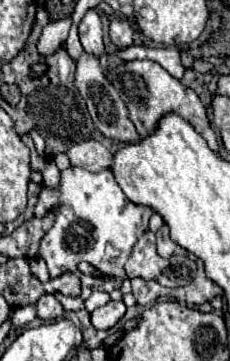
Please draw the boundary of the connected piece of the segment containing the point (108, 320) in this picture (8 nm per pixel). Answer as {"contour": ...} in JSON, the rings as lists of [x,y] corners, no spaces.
{"contour":[[[109,301],[107,305],[103,307],[97,307],[93,313],[91,313],[91,323],[95,329],[111,329],[121,317],[125,315],[125,305],[123,301]]]}

